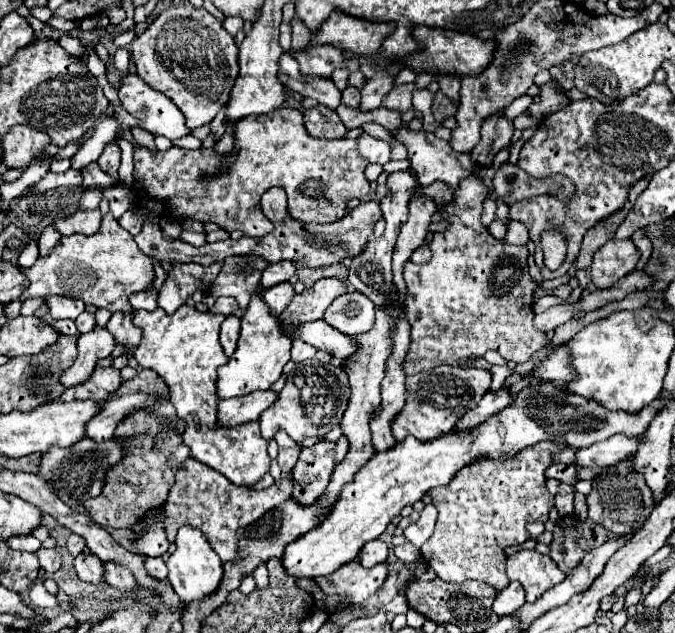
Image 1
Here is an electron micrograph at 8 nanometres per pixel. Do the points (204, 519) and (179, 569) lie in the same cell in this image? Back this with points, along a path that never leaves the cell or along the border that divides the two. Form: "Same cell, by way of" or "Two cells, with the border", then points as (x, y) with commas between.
Two cells, with the border (175, 541), (177, 531), (183, 525), (189, 524), (194, 526), (194, 528), (199, 528), (204, 533), (210, 546), (218, 555)

